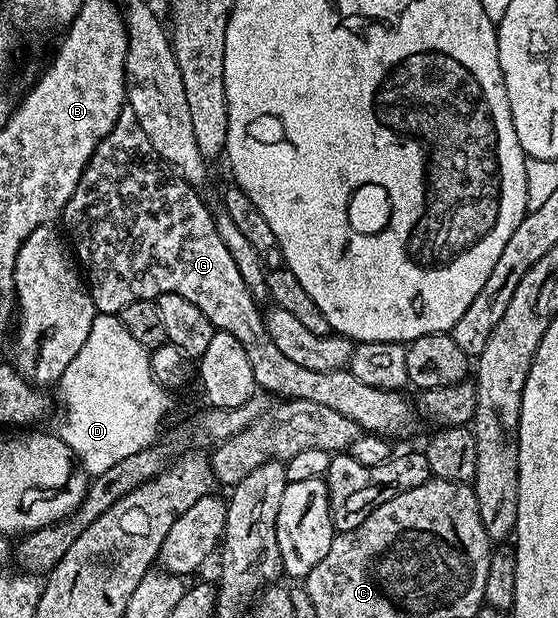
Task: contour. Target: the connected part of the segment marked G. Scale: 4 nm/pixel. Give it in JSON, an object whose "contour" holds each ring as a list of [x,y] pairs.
{"contour":[[[127,107],[122,110],[114,123],[114,127],[106,135],[106,139],[102,139],[98,143],[94,155],[88,160],[88,166],[84,168],[82,179],[78,183],[74,195],[70,195],[70,199],[66,203],[62,214],[62,222],[64,221],[69,235],[72,236],[73,242],[71,241],[71,244],[74,246],[75,260],[79,262],[83,272],[86,274],[88,291],[92,294],[92,302],[94,303],[96,312],[114,313],[118,315],[130,303],[138,303],[139,301],[155,302],[156,298],[167,293],[182,295],[182,299],[190,299],[190,303],[194,303],[194,307],[198,307],[198,311],[202,311],[202,315],[206,315],[206,319],[210,319],[210,323],[217,331],[226,335],[234,335],[234,339],[238,339],[238,343],[242,343],[242,348],[246,351],[246,359],[250,359],[250,371],[254,371],[256,384],[263,392],[269,395],[275,395],[277,393],[277,398],[280,399],[314,401],[322,403],[322,407],[334,407],[334,411],[339,411],[340,414],[346,415],[346,419],[354,419],[354,423],[358,423],[361,430],[368,433],[375,433],[378,437],[395,439],[395,437],[410,436],[416,429],[416,413],[418,417],[418,409],[413,402],[412,406],[403,397],[405,394],[401,390],[379,389],[378,387],[364,389],[364,383],[358,385],[358,379],[354,379],[354,375],[348,369],[322,371],[319,373],[318,371],[310,371],[307,367],[298,367],[298,363],[293,363],[290,359],[286,359],[286,355],[282,355],[282,351],[278,351],[278,347],[274,347],[274,339],[270,339],[268,328],[264,325],[261,310],[256,310],[256,305],[258,305],[257,298],[253,297],[252,292],[246,287],[246,279],[242,279],[242,274],[238,272],[238,263],[234,263],[234,258],[230,256],[230,251],[226,251],[226,243],[222,243],[222,235],[218,235],[213,210],[208,210],[204,206],[203,199],[196,193],[199,192],[193,186],[166,168],[164,162],[161,161],[158,155],[158,151],[154,151],[150,139],[146,139],[146,131],[142,131],[142,123],[138,123],[138,115],[134,115],[134,111]]]}

